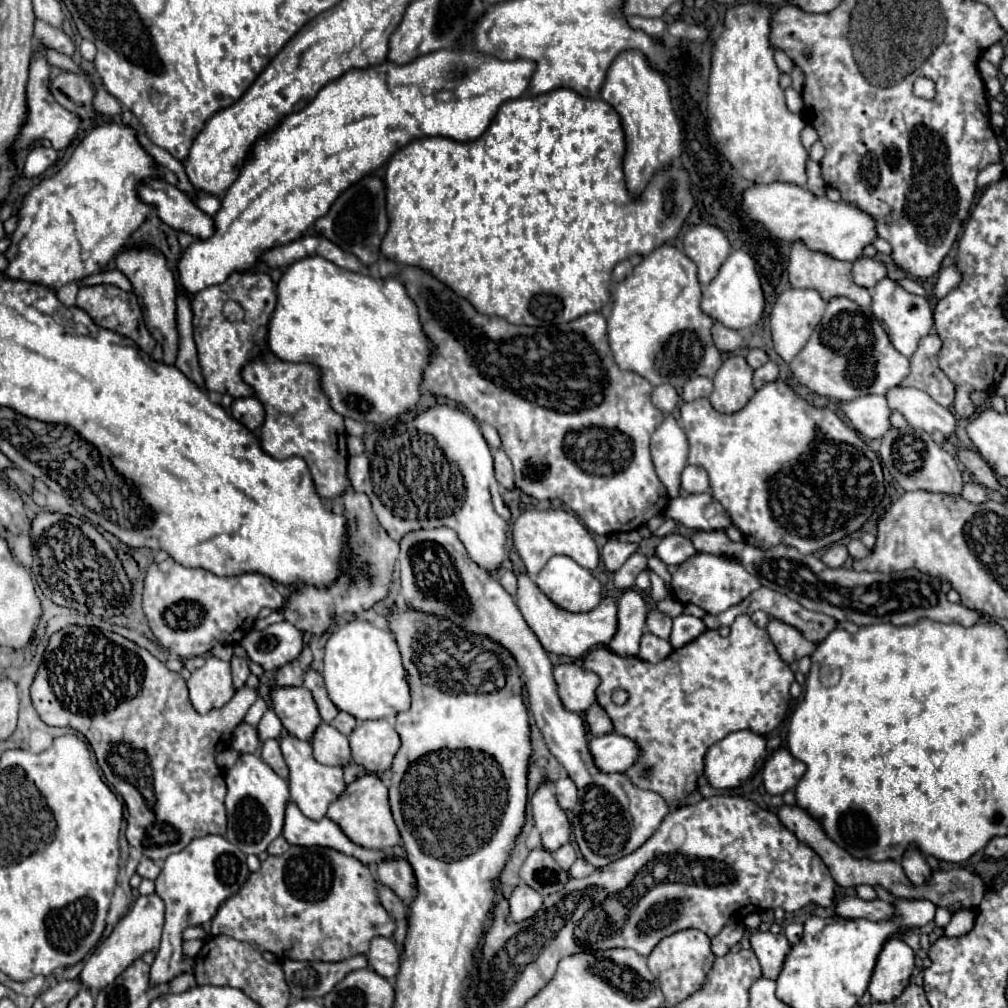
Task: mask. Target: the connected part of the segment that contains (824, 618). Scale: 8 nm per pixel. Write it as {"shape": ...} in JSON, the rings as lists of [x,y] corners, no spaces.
{"shape":[[[760,587],[758,591],[750,593],[750,597],[746,597],[742,603],[726,609],[726,613],[718,613],[718,615],[710,615],[710,613],[708,613],[708,615],[704,615],[702,621],[704,621],[704,625],[706,625],[708,629],[720,629],[720,627],[732,625],[732,621],[734,621],[738,615],[742,615],[742,613],[752,615],[756,609],[762,609],[762,611],[766,611],[770,617],[774,617],[774,619],[778,619],[778,621],[784,621],[784,623],[796,627],[796,629],[798,629],[808,641],[812,641],[812,643],[824,641],[824,637],[838,627],[838,621],[834,621],[834,617],[828,617],[828,615],[824,615],[824,613],[814,613],[814,611],[798,605],[798,603],[792,601],[790,597],[778,595],[778,593],[774,593],[772,589],[766,589],[766,587]]]}

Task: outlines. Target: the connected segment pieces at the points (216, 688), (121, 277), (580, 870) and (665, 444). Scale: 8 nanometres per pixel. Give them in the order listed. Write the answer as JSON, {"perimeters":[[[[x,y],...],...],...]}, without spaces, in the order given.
{"perimeters":[[[[208,655],[206,663],[200,669],[192,671],[192,677],[188,679],[188,689],[190,701],[198,713],[208,713],[210,709],[222,707],[234,695],[230,663]]],[[[118,269],[90,275],[90,277],[86,277],[84,281],[80,281],[78,285],[98,285],[98,283],[110,283],[110,285],[118,285],[118,287],[126,289],[127,292],[133,291],[132,285],[130,285],[130,281],[128,281],[128,277],[126,277],[124,273],[120,273]]],[[[578,857],[576,859],[576,863],[570,867],[570,875],[572,877],[588,877],[590,873],[594,873],[596,871],[596,867],[594,865],[590,865],[586,859],[582,859],[582,857]]],[[[670,413],[652,435],[650,455],[660,481],[668,489],[668,495],[678,497],[680,473],[688,465],[688,441],[684,429]]]]}

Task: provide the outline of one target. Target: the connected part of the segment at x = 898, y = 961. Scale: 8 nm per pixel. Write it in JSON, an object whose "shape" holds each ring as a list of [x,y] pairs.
{"shape":[[[898,937],[886,941],[874,975],[868,985],[868,993],[874,1001],[894,1001],[902,995],[906,985],[910,983],[910,975],[914,969],[914,951]]]}

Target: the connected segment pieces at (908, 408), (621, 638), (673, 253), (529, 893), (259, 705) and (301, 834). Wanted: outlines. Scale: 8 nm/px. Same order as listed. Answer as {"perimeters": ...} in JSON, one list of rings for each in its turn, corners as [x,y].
{"perimeters":[[[[896,385],[886,391],[886,399],[888,407],[902,413],[912,427],[922,429],[926,433],[940,429],[946,437],[954,433],[956,427],[954,415],[946,407],[938,405],[928,393]]],[[[628,589],[618,599],[618,629],[608,643],[608,649],[624,657],[634,657],[646,627],[646,613],[648,605],[644,597],[638,591]]],[[[662,245],[644,257],[634,271],[612,285],[612,313],[608,321],[608,341],[622,371],[634,371],[654,387],[670,383],[680,389],[688,379],[714,377],[722,365],[710,329],[712,317],[700,309],[700,283],[696,265],[672,245]]],[[[520,883],[518,887],[514,887],[508,903],[510,903],[510,917],[518,923],[532,917],[542,907],[542,897],[532,887]]],[[[256,699],[256,703],[250,707],[250,711],[248,711],[248,715],[246,715],[246,723],[250,723],[250,725],[258,725],[258,721],[262,719],[262,715],[264,715],[264,711],[268,709],[268,703],[264,701],[264,699]]],[[[288,801],[288,805],[286,805],[282,835],[290,845],[330,847],[330,849],[336,849],[340,853],[346,853],[346,855],[360,859],[362,863],[378,863],[384,857],[388,857],[384,851],[372,851],[372,849],[364,849],[364,847],[352,843],[342,833],[342,829],[334,821],[330,821],[328,817],[322,817],[320,821],[308,819],[294,805],[294,801]]]]}

